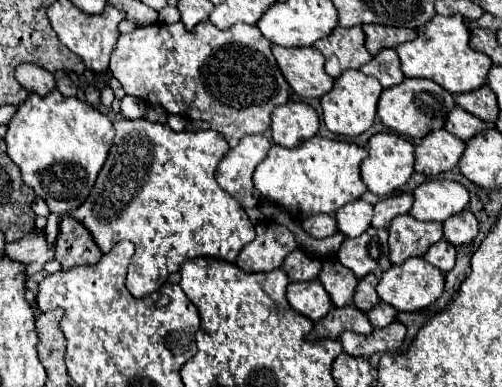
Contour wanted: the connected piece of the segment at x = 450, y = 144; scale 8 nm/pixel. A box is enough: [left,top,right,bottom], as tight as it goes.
[414,128,466,176]

